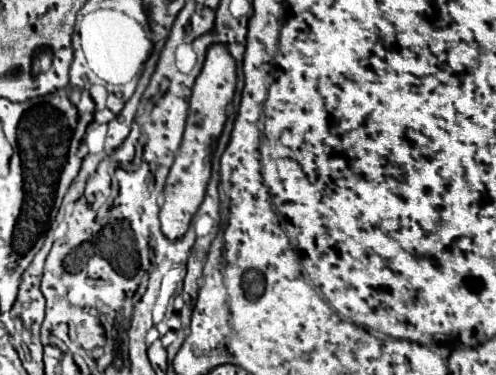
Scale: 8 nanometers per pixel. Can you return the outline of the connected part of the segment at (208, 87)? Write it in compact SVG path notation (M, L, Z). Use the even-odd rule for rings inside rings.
M212 44L206 52L204 68L194 82L184 138L164 186L166 200L164 206L160 208L161 230L172 240L180 238L188 230L192 216L196 214L196 210L204 200L206 184L210 178L210 156L217 143L214 140L223 131L226 122L226 104L232 100L234 90L236 90L236 62L224 44Z

